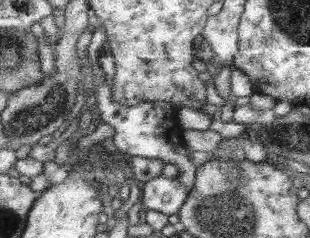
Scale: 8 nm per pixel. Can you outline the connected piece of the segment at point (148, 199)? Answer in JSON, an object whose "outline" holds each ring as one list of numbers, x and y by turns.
{"outline":[[163,174,144,184,142,202,148,210,160,211,165,215,178,215,189,197,188,187,179,179]]}

